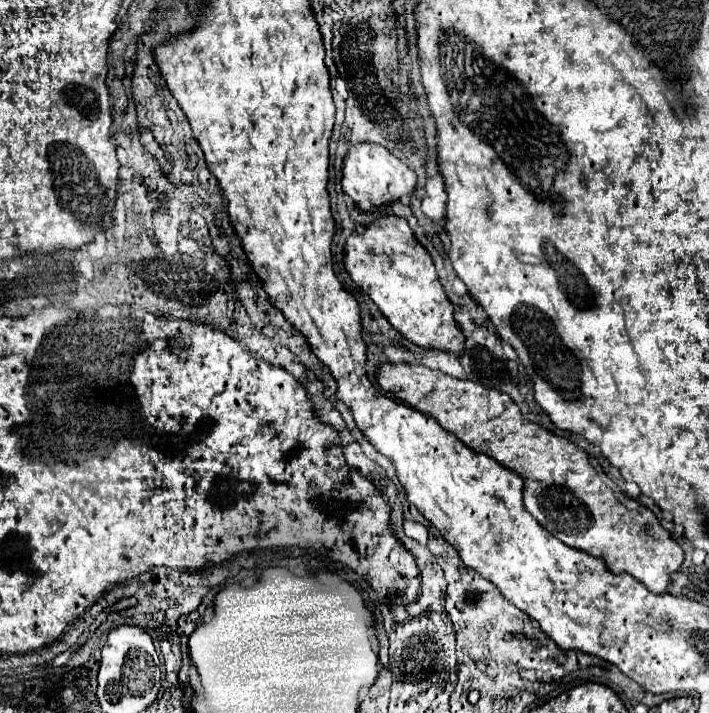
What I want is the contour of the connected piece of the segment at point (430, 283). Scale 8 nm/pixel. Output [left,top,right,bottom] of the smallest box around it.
[345,218,465,354]

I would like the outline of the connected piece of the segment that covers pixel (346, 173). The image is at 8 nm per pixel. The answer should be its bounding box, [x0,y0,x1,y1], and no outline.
[341,142,417,212]

